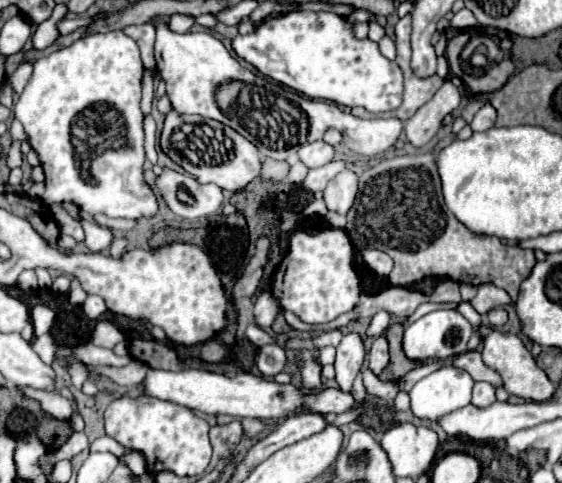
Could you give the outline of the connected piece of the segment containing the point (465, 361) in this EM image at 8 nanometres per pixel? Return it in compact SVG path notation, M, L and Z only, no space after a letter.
M466 351L466 353L458 355L458 357L454 357L452 363L454 363L454 367L468 371L474 381L488 381L488 383L492 383L496 387L502 385L500 375L494 369L490 369L490 367L484 365L484 361L482 361L482 357L480 357L478 351Z

